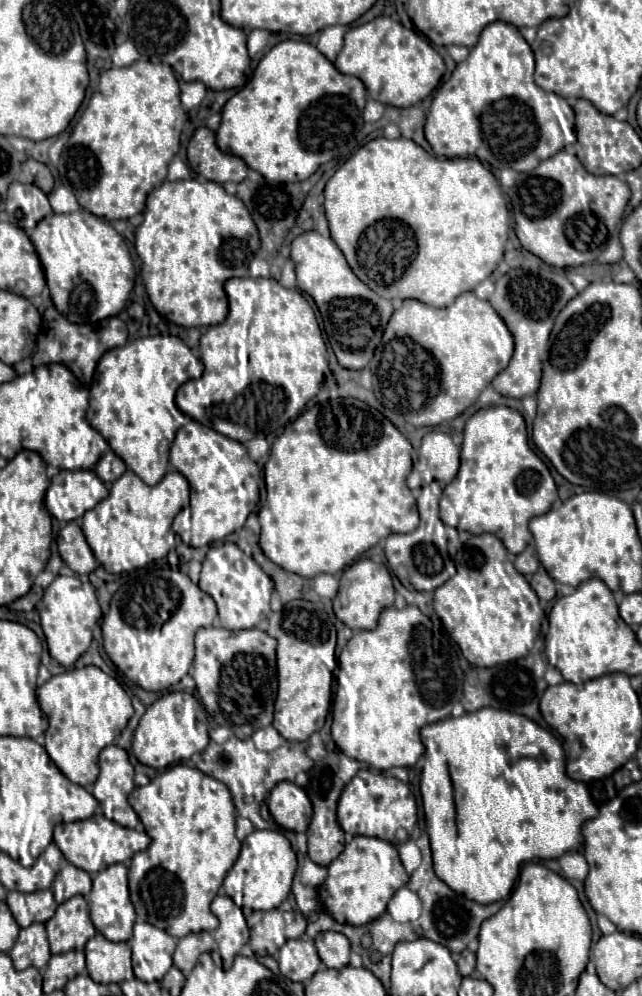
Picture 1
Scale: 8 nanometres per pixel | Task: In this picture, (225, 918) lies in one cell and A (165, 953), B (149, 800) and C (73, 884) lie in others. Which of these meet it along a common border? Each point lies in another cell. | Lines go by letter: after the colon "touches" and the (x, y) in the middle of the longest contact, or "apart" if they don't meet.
A: apart
B: touches (213, 912)
C: apart

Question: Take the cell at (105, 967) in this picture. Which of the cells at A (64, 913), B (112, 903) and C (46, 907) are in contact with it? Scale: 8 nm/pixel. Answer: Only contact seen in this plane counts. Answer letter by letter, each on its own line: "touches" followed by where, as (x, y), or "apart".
A: touches (88, 940)
B: touches (110, 939)
C: apart

